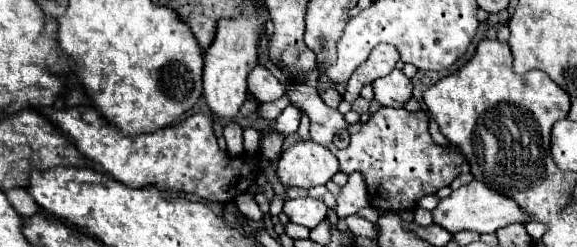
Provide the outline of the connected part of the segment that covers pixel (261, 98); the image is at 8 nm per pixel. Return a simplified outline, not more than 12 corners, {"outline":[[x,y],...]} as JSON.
{"outline":[[263,65],[247,77],[247,87],[259,103],[285,95],[285,87]]}

